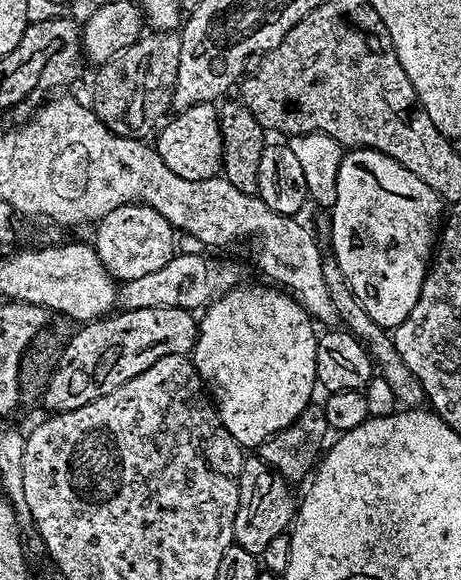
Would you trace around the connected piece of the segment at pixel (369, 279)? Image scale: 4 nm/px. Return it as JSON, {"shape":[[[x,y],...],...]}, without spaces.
{"shape":[[[350,149],[343,156],[336,181],[336,203],[328,213],[328,217],[330,217],[331,245],[329,245],[329,248],[340,263],[340,271],[344,271],[344,279],[348,279],[348,283],[352,287],[356,299],[360,299],[364,311],[368,311],[368,315],[372,315],[372,319],[376,319],[376,323],[387,331],[393,331],[397,325],[404,323],[404,319],[408,319],[408,315],[416,307],[416,303],[420,299],[426,271],[431,264],[432,254],[436,249],[436,238],[440,233],[440,222],[444,217],[444,209],[442,213],[442,208],[444,208],[444,202],[442,198],[436,195],[436,191],[432,191],[432,187],[428,187],[428,183],[424,183],[424,179],[416,179],[416,175],[412,175],[412,171],[408,171],[408,167],[400,167],[400,163],[396,163],[396,159],[392,159],[375,149]]]}

